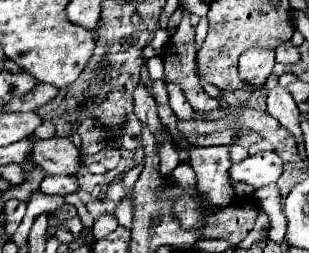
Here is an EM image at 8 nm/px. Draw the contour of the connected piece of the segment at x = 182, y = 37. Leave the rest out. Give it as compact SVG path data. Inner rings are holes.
M181 23L169 37L163 49L165 83L175 83L181 87L185 99L197 111L219 109L219 101L209 97L195 73L195 29L191 23Z

